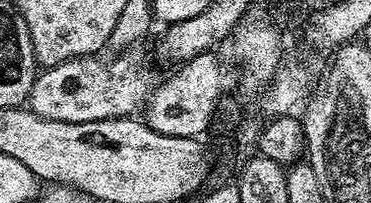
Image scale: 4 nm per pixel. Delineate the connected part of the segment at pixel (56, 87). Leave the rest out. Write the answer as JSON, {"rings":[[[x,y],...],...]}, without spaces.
{"rings":[[[127,49],[111,63],[105,63],[102,57],[87,57],[85,59],[69,59],[55,67],[39,70],[38,76],[30,90],[28,110],[48,121],[64,121],[65,123],[87,123],[88,121],[104,121],[105,119],[125,119],[141,112],[147,99],[152,94],[156,78],[146,68],[138,49]]]}

